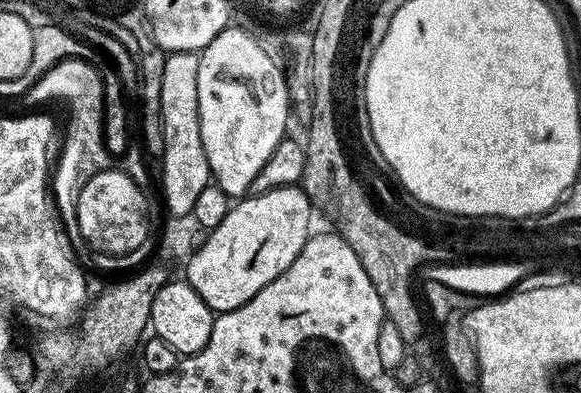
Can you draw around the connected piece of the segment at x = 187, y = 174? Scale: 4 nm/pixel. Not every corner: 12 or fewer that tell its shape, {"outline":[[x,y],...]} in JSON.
{"outline":[[193,51],[163,60],[163,199],[189,214],[211,182]]}

